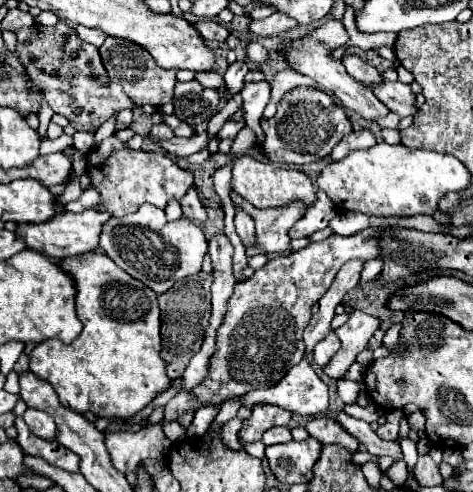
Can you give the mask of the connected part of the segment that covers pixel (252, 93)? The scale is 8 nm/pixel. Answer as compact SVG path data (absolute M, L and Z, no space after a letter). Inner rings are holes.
M266 80L246 84L240 94L244 100L244 110L246 110L246 126L254 130L256 144L264 146L264 130L260 128L260 118L270 100L270 84Z

